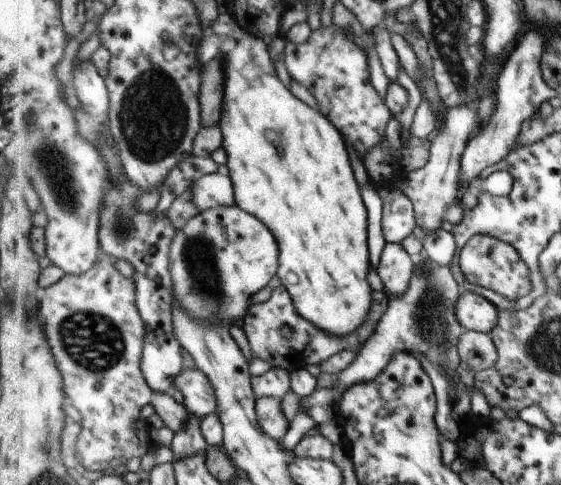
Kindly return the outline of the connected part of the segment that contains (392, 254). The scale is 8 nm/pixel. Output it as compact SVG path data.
M386 244L377 272L384 282L390 299L402 297L409 291L415 276L415 267L413 257L410 257L402 244Z

